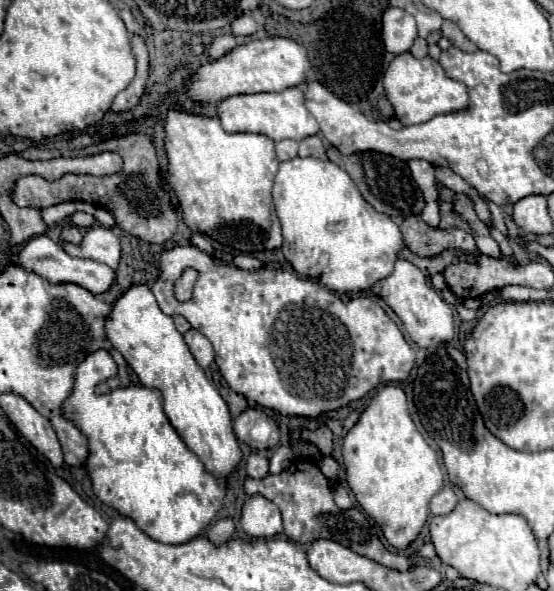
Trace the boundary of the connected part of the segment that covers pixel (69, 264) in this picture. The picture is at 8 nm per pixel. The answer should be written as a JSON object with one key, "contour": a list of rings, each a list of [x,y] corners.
{"contour":[[[32,238],[24,244],[24,248],[20,250],[18,254],[18,266],[28,270],[28,272],[34,272],[38,276],[42,276],[44,280],[48,280],[50,284],[64,284],[64,282],[70,282],[70,284],[78,284],[86,290],[90,290],[92,294],[100,294],[100,292],[106,292],[112,282],[114,282],[114,270],[108,268],[106,264],[100,264],[100,262],[94,262],[94,260],[80,260],[80,258],[72,258],[68,256],[60,244],[52,242],[50,238]]]}

